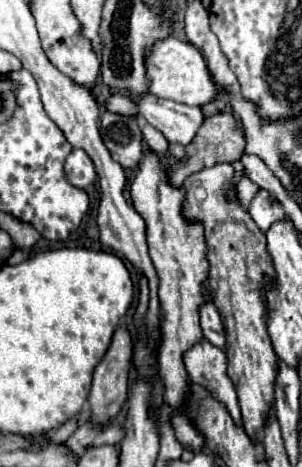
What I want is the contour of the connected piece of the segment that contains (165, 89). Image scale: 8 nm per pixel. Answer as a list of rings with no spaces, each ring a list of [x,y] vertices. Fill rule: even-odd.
[[[167,38],[155,48],[149,48],[147,52],[147,74],[151,78],[149,92],[159,98],[169,98],[187,106],[203,106],[213,100],[217,100],[219,92],[225,92],[225,86],[213,80],[211,70],[207,66],[207,60],[199,48],[195,48],[191,42],[183,42],[177,38]]]

